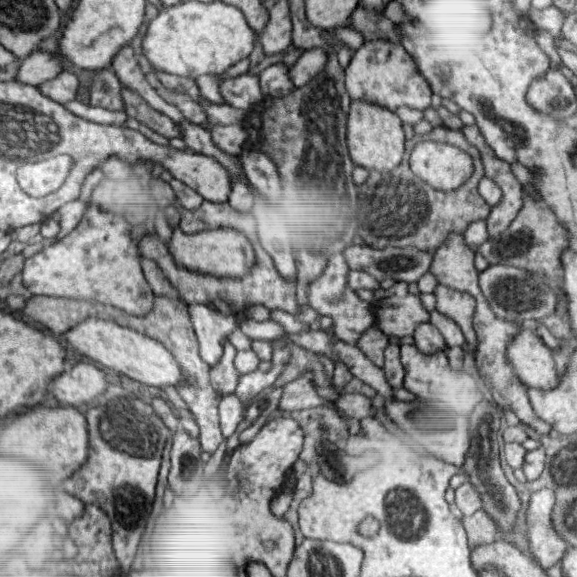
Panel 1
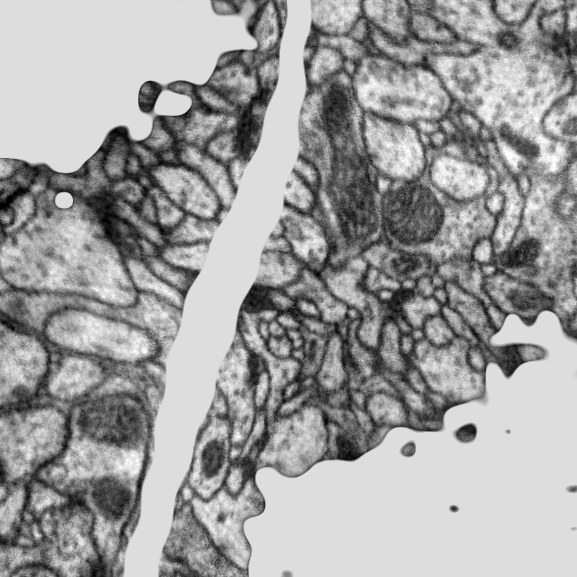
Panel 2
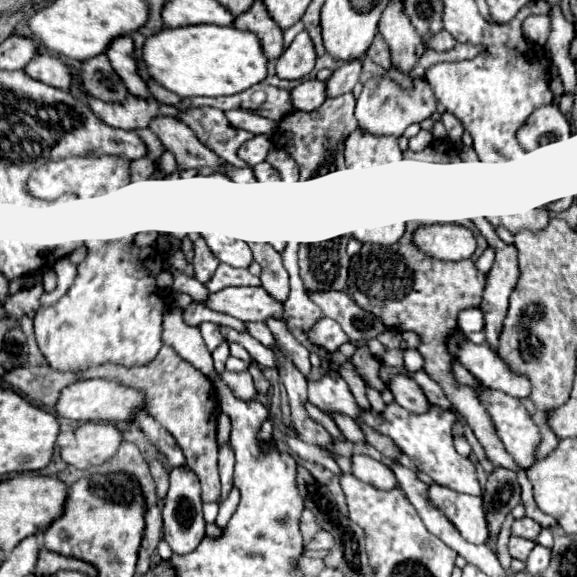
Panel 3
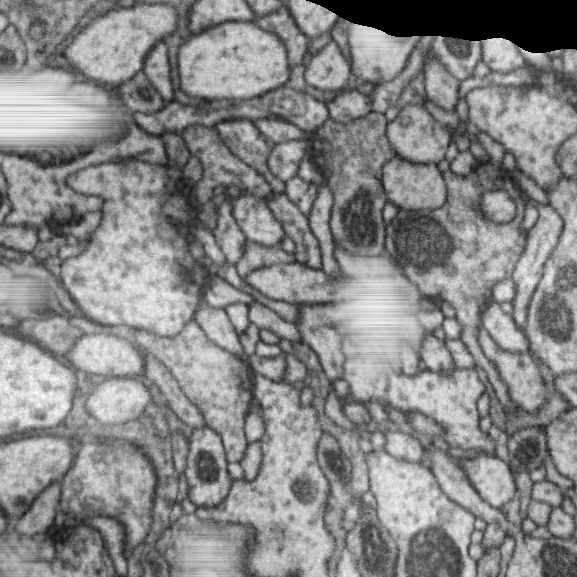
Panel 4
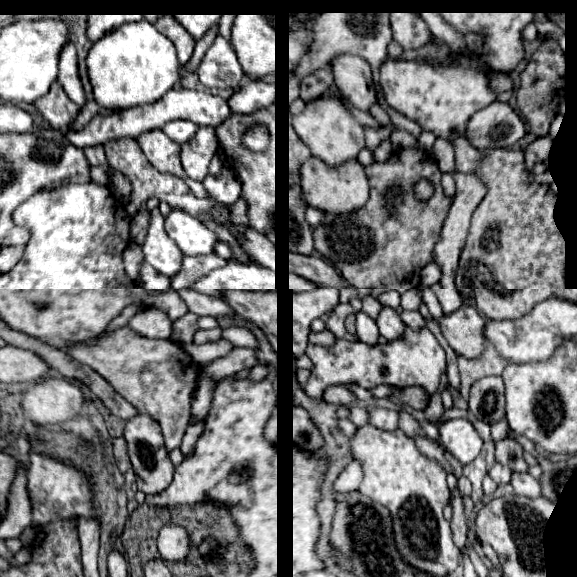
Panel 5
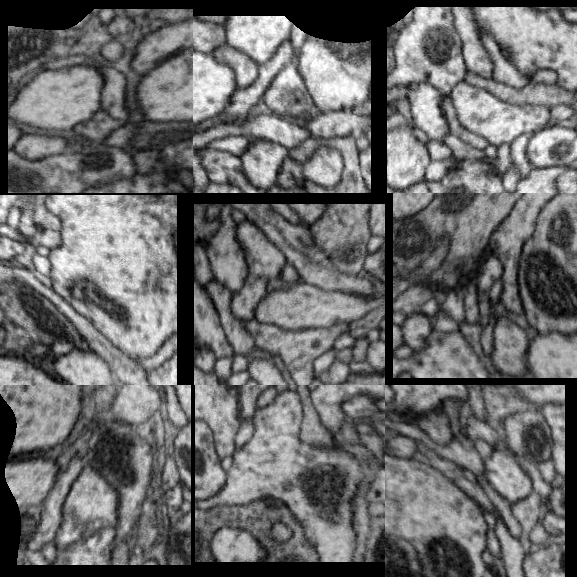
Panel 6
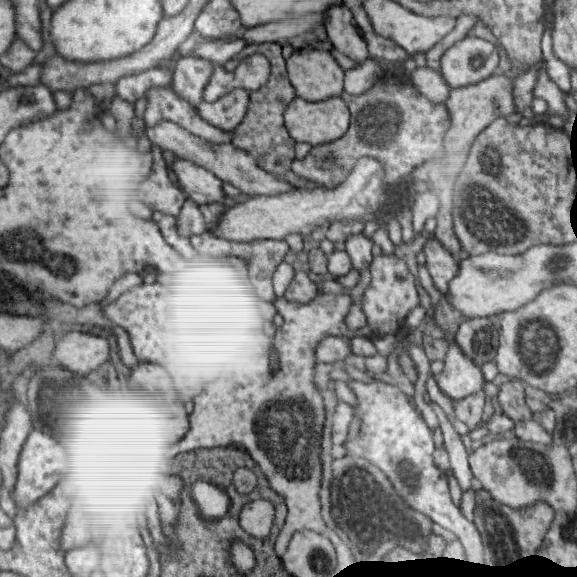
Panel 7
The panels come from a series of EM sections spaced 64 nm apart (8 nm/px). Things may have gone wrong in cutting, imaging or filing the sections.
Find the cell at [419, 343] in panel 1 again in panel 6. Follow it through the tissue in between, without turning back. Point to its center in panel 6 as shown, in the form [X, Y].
[417, 327]

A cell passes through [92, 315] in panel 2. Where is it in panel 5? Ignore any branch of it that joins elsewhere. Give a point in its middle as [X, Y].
[7, 363]

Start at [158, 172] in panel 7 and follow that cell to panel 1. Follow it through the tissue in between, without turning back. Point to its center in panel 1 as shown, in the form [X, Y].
[190, 201]

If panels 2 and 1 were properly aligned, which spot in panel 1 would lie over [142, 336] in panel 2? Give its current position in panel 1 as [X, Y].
[154, 354]

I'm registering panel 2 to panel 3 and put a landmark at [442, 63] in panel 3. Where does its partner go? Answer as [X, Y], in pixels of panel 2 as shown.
[448, 53]

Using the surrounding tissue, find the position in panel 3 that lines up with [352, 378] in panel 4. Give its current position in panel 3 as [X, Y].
[315, 397]

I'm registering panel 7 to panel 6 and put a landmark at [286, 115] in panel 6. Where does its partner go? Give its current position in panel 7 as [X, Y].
[215, 36]

